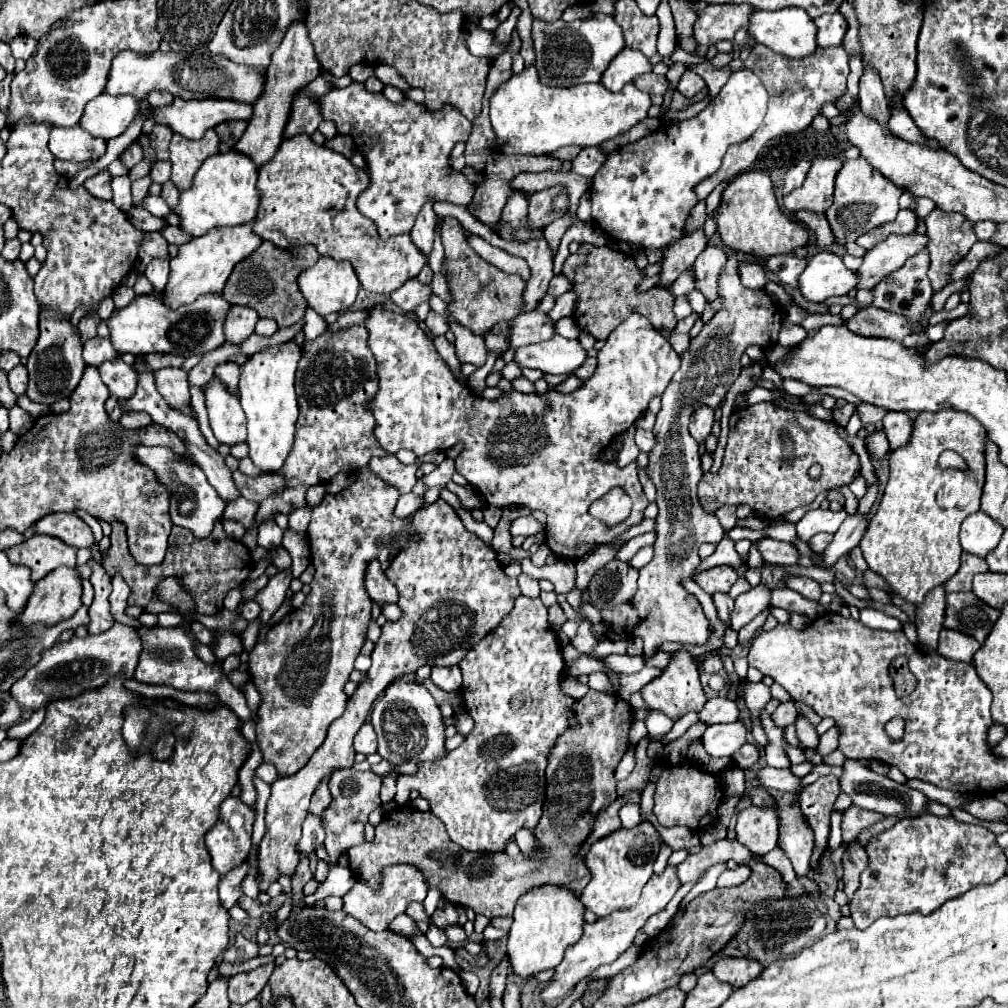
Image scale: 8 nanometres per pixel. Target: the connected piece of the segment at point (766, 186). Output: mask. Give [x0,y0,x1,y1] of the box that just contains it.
[717,171,809,257]

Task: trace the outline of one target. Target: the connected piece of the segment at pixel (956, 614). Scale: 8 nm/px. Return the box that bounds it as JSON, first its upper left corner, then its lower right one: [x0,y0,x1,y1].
[943,593,999,643]

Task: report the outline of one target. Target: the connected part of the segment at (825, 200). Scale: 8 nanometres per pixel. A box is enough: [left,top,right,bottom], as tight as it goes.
[783,157,841,213]

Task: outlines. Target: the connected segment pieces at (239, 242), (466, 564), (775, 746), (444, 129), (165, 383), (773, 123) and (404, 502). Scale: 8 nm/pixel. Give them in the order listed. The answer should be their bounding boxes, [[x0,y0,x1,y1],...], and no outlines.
[[163,221,263,307],[259,499,521,891],[761,711,791,769],[321,83,475,239],[155,367,195,417],[697,45,849,199],[395,493,423,519]]

